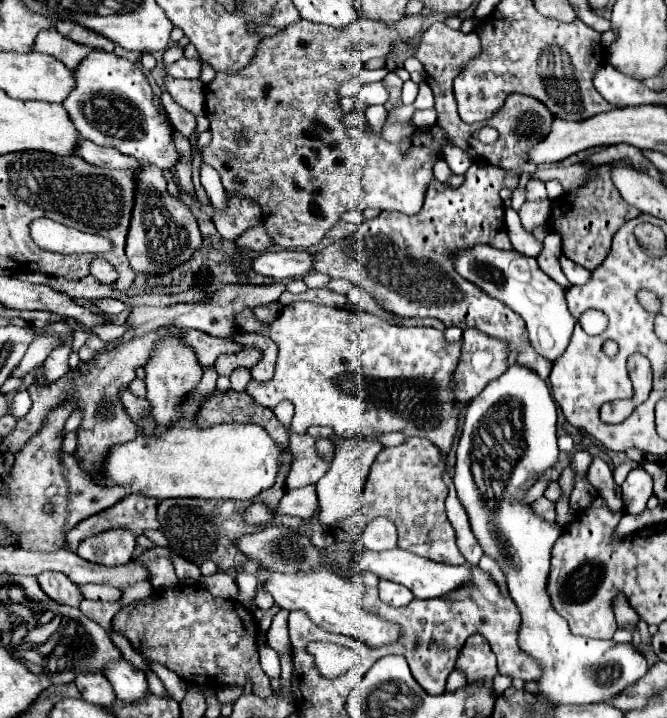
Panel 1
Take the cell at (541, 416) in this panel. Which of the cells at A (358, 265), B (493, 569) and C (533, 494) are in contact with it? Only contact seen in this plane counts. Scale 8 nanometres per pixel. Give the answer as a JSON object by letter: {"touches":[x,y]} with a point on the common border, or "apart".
{"A":{"touches":[532,371]},"B":{"touches":[500,569]},"C":{"touches":[525,494]}}

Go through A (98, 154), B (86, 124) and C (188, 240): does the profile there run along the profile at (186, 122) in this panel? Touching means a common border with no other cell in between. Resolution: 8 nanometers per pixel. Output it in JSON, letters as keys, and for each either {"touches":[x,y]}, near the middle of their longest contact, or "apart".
{"A":"apart","B":{"touches":[169,121]},"C":"apart"}

